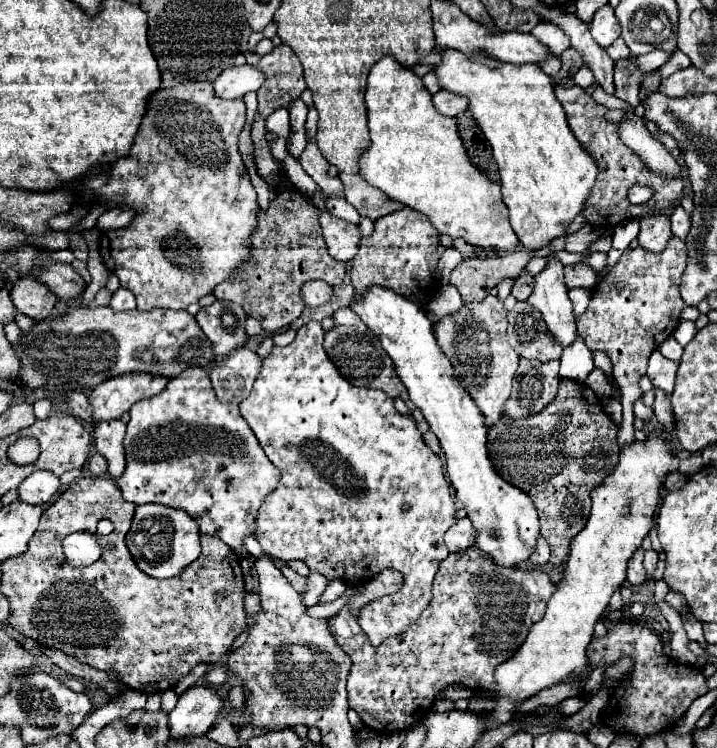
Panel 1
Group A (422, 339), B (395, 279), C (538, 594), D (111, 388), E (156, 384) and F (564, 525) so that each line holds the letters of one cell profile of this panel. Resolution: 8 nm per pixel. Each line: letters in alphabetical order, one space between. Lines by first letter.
A
B
C
D E
F

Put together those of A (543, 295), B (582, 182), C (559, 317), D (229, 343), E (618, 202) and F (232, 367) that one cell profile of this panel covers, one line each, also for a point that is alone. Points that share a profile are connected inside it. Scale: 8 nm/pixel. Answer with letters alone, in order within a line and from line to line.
A C
B
D
E
F

